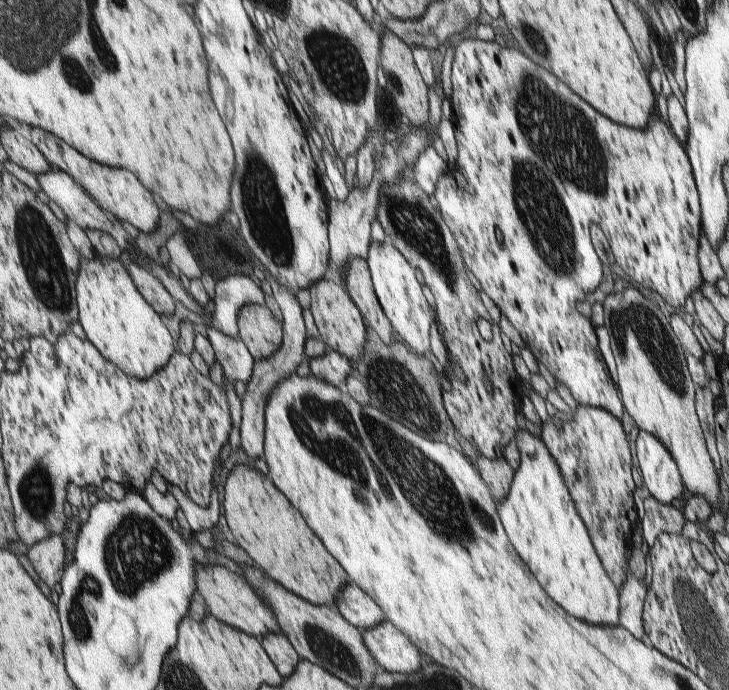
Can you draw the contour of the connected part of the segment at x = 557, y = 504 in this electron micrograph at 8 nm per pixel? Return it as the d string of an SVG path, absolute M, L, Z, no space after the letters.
M518 428L515 442L520 452L520 463L508 495L498 503L499 520L507 538L524 556L523 562L532 566L532 574L540 578L540 586L568 610L568 614L596 624L619 625L619 588L610 581L588 538L586 526L574 507L568 488L562 480L551 452L528 430Z

